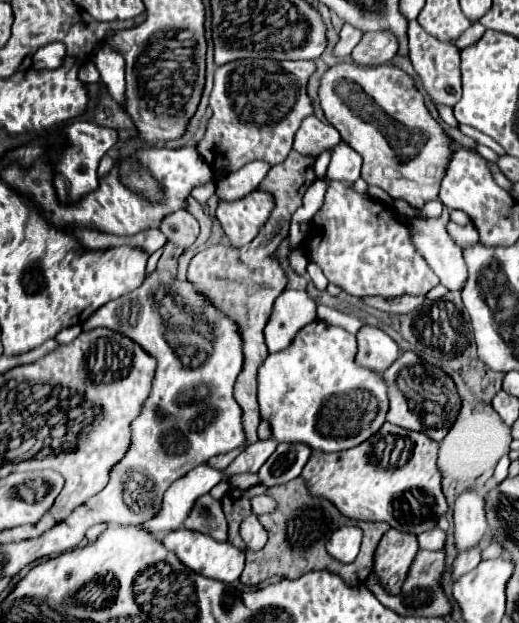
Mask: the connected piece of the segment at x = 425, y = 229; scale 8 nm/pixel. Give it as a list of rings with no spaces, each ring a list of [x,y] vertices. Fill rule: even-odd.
[[[449,211],[437,219],[409,219],[407,227],[417,251],[449,291],[461,291],[467,279],[467,267],[461,247],[447,233]]]

